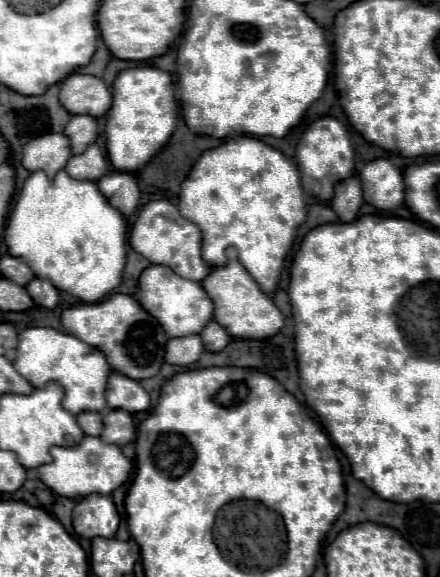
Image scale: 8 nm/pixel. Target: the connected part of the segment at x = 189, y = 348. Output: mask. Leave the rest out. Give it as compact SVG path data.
M184 336L184 338L170 338L166 344L166 362L188 366L200 360L204 352L204 344L200 336Z

